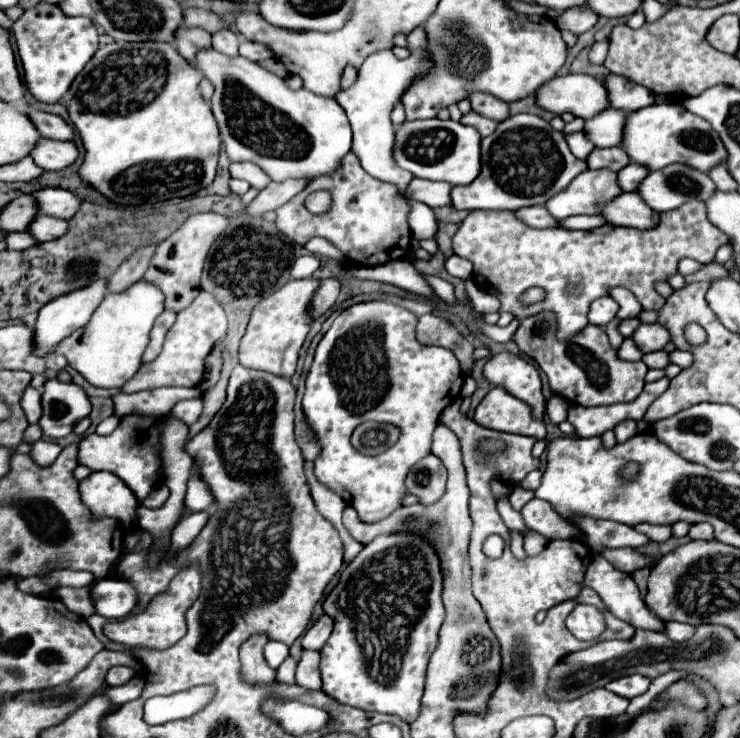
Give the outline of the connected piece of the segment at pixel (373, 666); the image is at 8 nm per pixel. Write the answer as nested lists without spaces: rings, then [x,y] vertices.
[[[390,534],[390,536],[378,536],[370,544],[364,546],[364,550],[346,566],[346,570],[340,574],[340,582],[334,586],[334,590],[326,596],[322,608],[324,612],[334,620],[334,630],[332,636],[328,638],[326,646],[320,650],[322,660],[320,660],[320,672],[322,672],[322,690],[328,696],[336,696],[338,702],[370,710],[370,712],[382,712],[382,714],[396,714],[404,722],[414,722],[414,718],[420,712],[420,698],[424,692],[424,674],[426,674],[426,664],[430,654],[434,652],[438,644],[438,633],[444,621],[444,604],[440,594],[443,591],[443,576],[440,574],[440,562],[430,544],[426,544],[422,538],[410,536],[410,534]]]

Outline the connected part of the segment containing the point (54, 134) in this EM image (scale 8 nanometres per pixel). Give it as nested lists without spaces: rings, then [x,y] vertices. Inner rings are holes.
[[[30,108],[26,112],[42,136],[54,138],[54,140],[72,140],[74,138],[72,128],[60,116],[48,114],[42,110],[30,110]]]

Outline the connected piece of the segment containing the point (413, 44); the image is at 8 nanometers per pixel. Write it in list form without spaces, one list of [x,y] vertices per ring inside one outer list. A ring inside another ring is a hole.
[[[418,26],[416,30],[412,30],[412,34],[406,36],[406,40],[408,40],[410,52],[416,52],[416,50],[420,50],[420,48],[426,46],[426,32]]]

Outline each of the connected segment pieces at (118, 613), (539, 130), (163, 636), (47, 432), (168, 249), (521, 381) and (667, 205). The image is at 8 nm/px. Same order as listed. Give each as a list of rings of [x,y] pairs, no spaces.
[[[104,578],[90,592],[96,614],[104,618],[124,618],[136,604],[136,590],[122,578]]]
[[[514,114],[502,120],[496,130],[482,138],[482,170],[468,186],[452,188],[452,206],[456,210],[518,210],[524,206],[544,204],[548,198],[564,190],[588,166],[580,162],[564,140],[562,132],[550,128],[548,122],[536,114]]]
[[[190,566],[184,572],[180,572],[168,586],[164,594],[158,594],[144,612],[136,616],[128,616],[122,622],[107,623],[103,633],[113,641],[124,644],[127,647],[168,648],[176,644],[186,634],[186,618],[184,612],[196,602],[200,594],[200,572],[198,566]]]
[[[52,378],[44,384],[42,418],[38,424],[46,438],[64,438],[90,410],[90,398],[78,384]]]
[[[216,212],[192,214],[174,234],[170,234],[164,242],[158,244],[158,250],[150,262],[150,268],[144,274],[144,280],[152,282],[154,286],[158,286],[164,292],[164,296],[166,296],[164,306],[168,310],[180,312],[182,308],[190,306],[190,302],[198,296],[198,292],[200,292],[198,280],[202,274],[202,266],[208,258],[208,250],[212,248],[216,238],[220,238],[220,234],[224,234],[224,230],[228,226],[230,226],[230,218],[224,218],[222,214],[216,214]]]
[[[500,352],[486,362],[484,378],[492,386],[500,386],[508,394],[526,402],[532,408],[532,416],[536,420],[544,418],[546,400],[542,396],[540,374],[530,362],[508,352]]]
[[[672,164],[672,166],[666,166],[664,170],[656,170],[656,172],[650,172],[638,186],[638,192],[642,194],[644,202],[656,210],[656,212],[664,212],[664,210],[674,210],[678,206],[682,206],[684,202],[692,200],[692,198],[700,198],[700,200],[706,200],[712,192],[716,190],[714,182],[708,178],[708,174],[700,172],[700,170],[694,170],[690,166],[684,166],[684,164]]]

